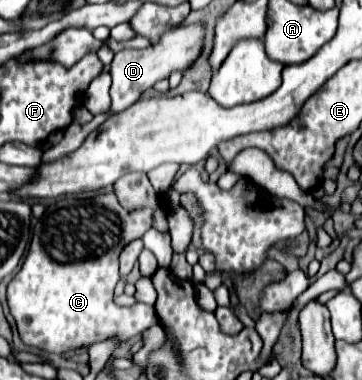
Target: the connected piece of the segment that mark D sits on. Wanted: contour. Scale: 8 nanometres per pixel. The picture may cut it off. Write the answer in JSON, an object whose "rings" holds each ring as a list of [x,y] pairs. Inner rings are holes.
{"rings":[[[191,24],[191,26],[179,26],[167,32],[157,46],[147,46],[145,50],[121,50],[115,54],[111,62],[111,114],[119,114],[125,108],[129,108],[133,102],[139,100],[139,96],[151,88],[155,82],[167,78],[173,70],[183,72],[201,52],[201,42],[203,42],[203,24]]]}

